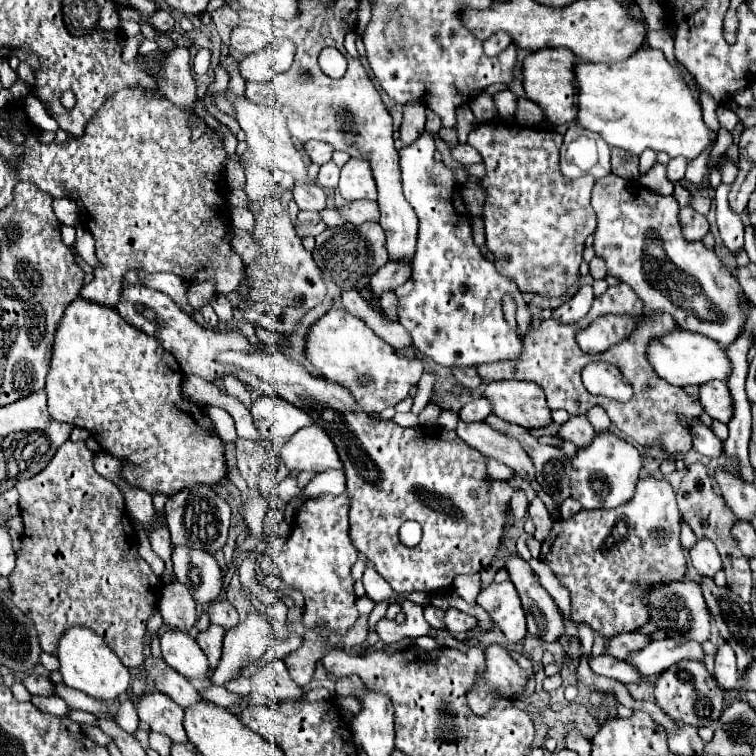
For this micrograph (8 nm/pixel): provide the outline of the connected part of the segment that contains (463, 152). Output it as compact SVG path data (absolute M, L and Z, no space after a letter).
M459 144L453 148L453 158L459 160L461 164L469 166L469 164L479 164L481 162L481 154L477 150L473 150L473 146L469 144Z

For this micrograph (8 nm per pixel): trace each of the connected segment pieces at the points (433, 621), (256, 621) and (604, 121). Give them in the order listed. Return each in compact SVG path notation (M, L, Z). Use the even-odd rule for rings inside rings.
M425 606L425 620L433 626L433 628L445 628L445 612L441 608L433 608L433 606Z
M251 614L245 624L225 632L223 638L223 654L217 668L211 674L211 682L225 686L227 682L239 678L241 670L245 670L251 662L255 662L267 644L269 622L265 616Z
M643 46L633 56L629 56L623 62L581 62L575 68L575 76L579 82L579 126L597 132L611 148L623 148L633 154L641 154L643 150L651 148L655 152L665 152L671 158L683 156L683 158L697 158L703 150L707 150L715 134L709 130L709 126L701 118L701 106L695 100L691 88L687 86L683 72L669 64L661 50Z

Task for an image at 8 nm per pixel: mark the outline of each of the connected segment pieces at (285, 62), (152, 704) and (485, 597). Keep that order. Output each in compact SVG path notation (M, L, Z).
M275 40L263 50L249 54L241 62L241 76L253 82L271 80L275 74L289 70L295 56L295 46L291 40Z
M163 692L145 694L139 698L135 706L139 720L145 720L153 732L169 736L173 744L185 744L189 740L183 728L185 710L177 706L167 694Z
M511 580L505 582L493 582L491 586L483 588L475 600L491 620L501 628L501 632L511 642L521 642L527 636L525 626L525 610L521 606L519 594Z

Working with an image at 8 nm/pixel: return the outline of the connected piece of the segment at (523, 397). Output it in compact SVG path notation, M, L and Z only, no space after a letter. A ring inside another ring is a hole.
M499 380L487 384L485 398L489 398L495 416L527 430L539 430L553 422L545 392L535 382Z

